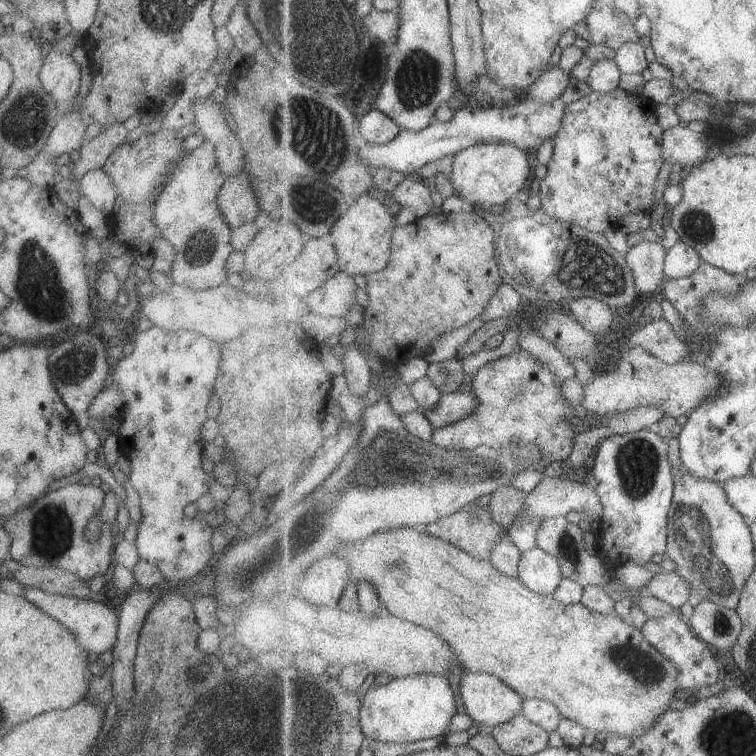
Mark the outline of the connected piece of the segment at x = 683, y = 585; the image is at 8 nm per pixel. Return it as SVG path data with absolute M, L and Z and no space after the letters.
M661 572L655 574L654 577L646 584L646 595L655 596L667 604L673 604L673 608L681 608L687 602L693 586L689 586L679 572Z

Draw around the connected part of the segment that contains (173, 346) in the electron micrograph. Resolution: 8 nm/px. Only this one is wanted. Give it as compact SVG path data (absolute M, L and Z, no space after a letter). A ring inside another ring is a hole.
M158 325L145 331L131 330L129 339L133 342L133 351L121 356L111 367L111 373L122 398L118 446L130 462L129 484L139 494L141 520L136 526L134 545L139 558L153 564L163 578L187 580L206 570L211 562L209 540L213 528L195 516L187 520L183 513L207 492L209 484L201 466L203 440L199 428L206 420L205 405L210 403L219 372L219 348L213 348L213 341L198 332L168 331Z

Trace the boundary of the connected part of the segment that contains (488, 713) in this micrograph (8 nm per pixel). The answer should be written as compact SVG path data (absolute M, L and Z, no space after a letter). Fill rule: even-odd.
M465 670L461 676L460 695L470 718L487 729L507 724L513 718L517 718L519 714L524 714L526 700L523 699L523 696L508 683L493 675Z

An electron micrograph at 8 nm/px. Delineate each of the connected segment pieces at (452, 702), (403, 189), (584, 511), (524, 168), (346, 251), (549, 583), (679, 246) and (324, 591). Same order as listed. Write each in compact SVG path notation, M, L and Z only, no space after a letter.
M411 674L391 679L380 686L370 685L362 700L361 724L365 736L375 741L412 743L439 738L447 734L447 726L457 714L457 698L449 680L437 674Z
M409 176L394 188L392 196L402 209L415 210L415 214L422 217L432 212L432 191L429 183L420 178Z
M543 476L542 480L529 493L527 504L523 508L521 514L517 514L520 518L555 518L567 517L571 511L580 512L584 516L589 516L593 526L596 526L603 516L603 503L601 502L596 487L591 486L587 482L579 480L579 476Z
M513 142L481 143L458 152L452 173L448 176L454 194L474 207L503 205L515 199L531 172L527 153L529 151L513 146Z
M370 191L360 195L356 203L339 218L339 222L336 222L332 228L341 271L356 277L383 270L391 262L392 236L393 229L396 228L396 217L381 202L381 196L378 193Z
M539 547L524 552L519 563L519 578L537 594L552 595L564 577L559 561Z
M678 239L665 257L665 274L667 279L685 278L697 272L703 263L704 259L693 246Z
M325 556L307 568L297 596L317 606L337 606L349 584L349 564L337 556Z

